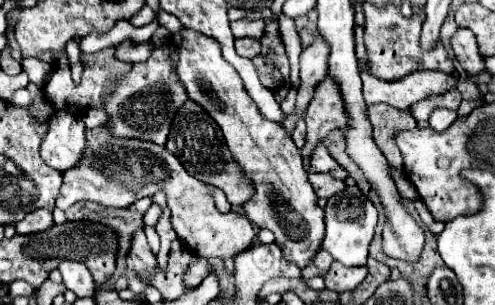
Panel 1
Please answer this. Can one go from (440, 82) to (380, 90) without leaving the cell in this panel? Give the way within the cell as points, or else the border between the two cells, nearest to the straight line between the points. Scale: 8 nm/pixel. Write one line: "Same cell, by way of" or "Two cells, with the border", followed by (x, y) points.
Same cell, by way of (410, 84)

